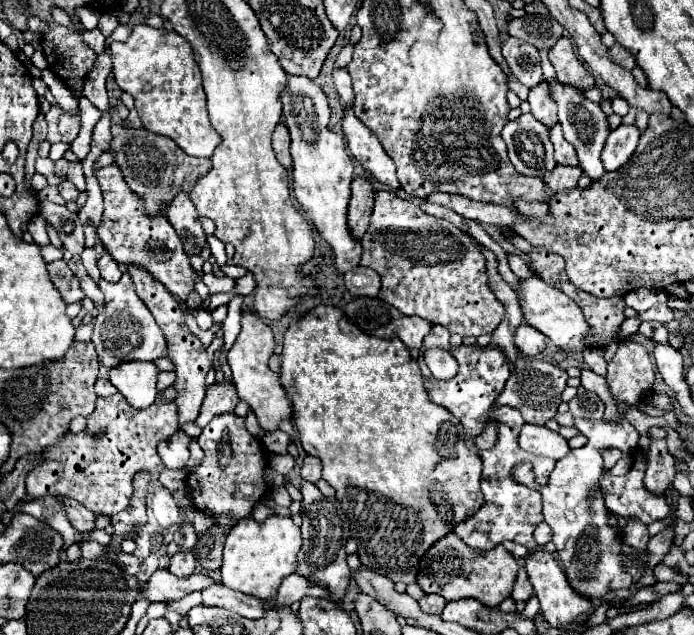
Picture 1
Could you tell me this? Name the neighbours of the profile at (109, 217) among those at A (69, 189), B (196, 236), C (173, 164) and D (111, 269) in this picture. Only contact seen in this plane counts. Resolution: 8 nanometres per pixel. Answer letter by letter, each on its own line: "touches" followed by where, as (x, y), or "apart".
A: apart
B: touches (176, 233)
C: touches (135, 192)
D: touches (111, 256)

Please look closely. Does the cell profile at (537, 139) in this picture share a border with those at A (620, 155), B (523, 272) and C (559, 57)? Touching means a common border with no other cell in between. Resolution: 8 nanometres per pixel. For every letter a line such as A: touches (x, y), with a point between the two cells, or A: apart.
A: apart
B: apart
C: apart

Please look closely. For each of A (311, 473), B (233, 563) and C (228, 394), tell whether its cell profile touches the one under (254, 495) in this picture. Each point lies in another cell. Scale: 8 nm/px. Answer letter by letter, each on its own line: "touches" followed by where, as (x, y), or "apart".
A: apart
B: touches (238, 521)
C: touches (215, 416)

